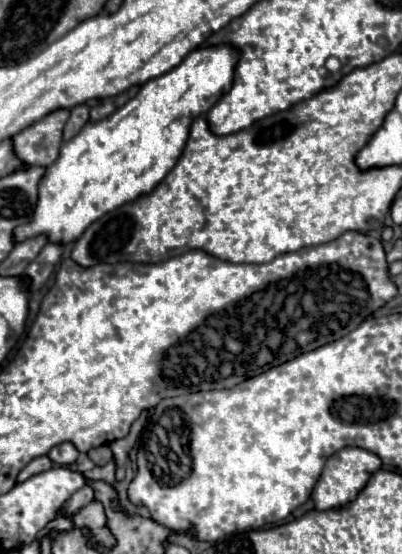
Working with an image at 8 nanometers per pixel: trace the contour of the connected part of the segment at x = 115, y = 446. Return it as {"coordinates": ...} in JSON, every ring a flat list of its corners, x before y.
{"coordinates":[[143,411,141,413,141,417,133,423,133,427,131,427,131,431,129,431,129,435,127,437,123,437,123,439,119,439,119,441,113,441,109,447,111,447,111,451,113,451,113,457,115,457,115,479,117,481,121,481,123,477,125,477,125,461,127,461,127,455,129,455,129,451,133,449,133,445,137,443,137,437,139,437,139,433,141,433,141,429,145,427,143,423,147,423,147,411]]}

